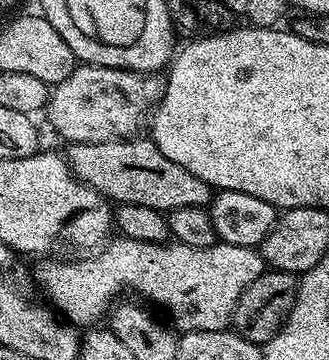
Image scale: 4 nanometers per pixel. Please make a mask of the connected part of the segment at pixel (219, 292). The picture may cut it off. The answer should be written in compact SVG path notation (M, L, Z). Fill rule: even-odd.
M115 236L90 256L80 258L80 262L44 261L47 263L39 274L37 270L37 282L47 293L46 301L59 314L83 328L98 323L95 321L110 311L124 286L136 290L140 299L148 298L143 300L156 302L151 303L156 307L164 306L171 313L170 321L176 331L226 330L231 326L233 308L237 308L241 292L265 269L263 255L256 247L220 241L209 248L189 248L174 240L164 244Z

